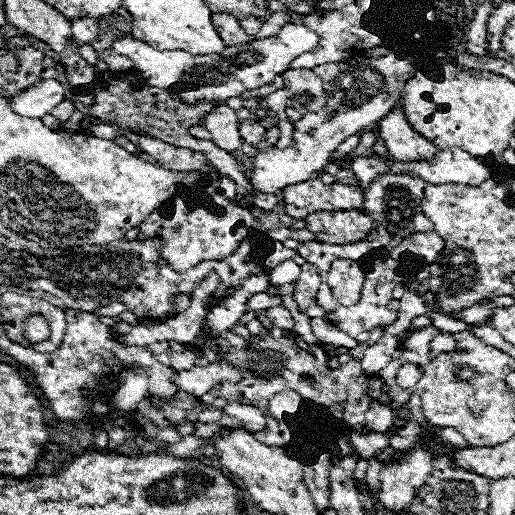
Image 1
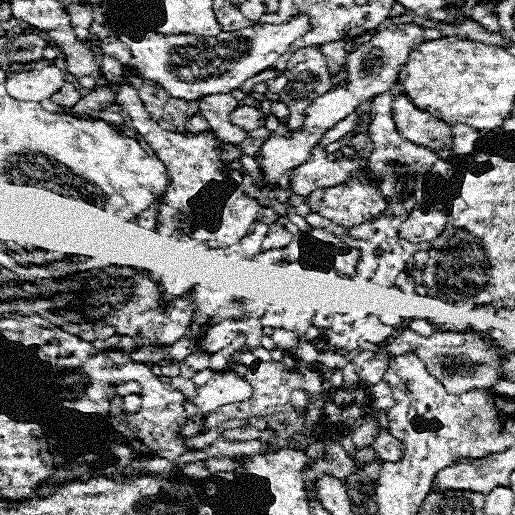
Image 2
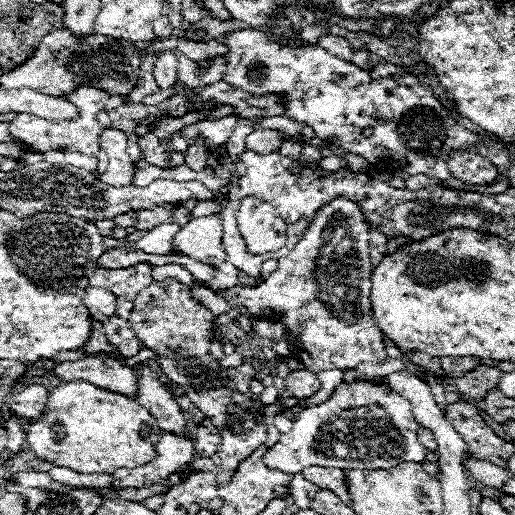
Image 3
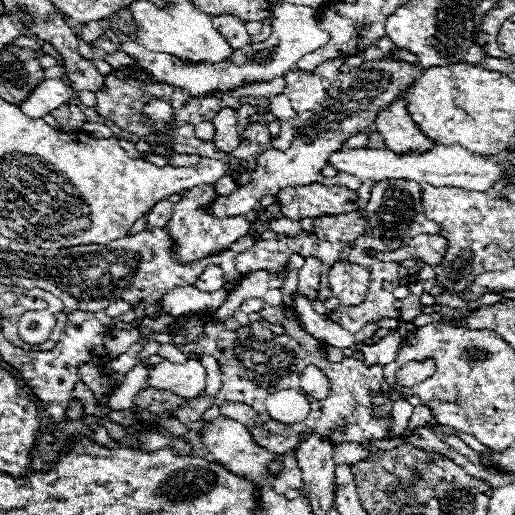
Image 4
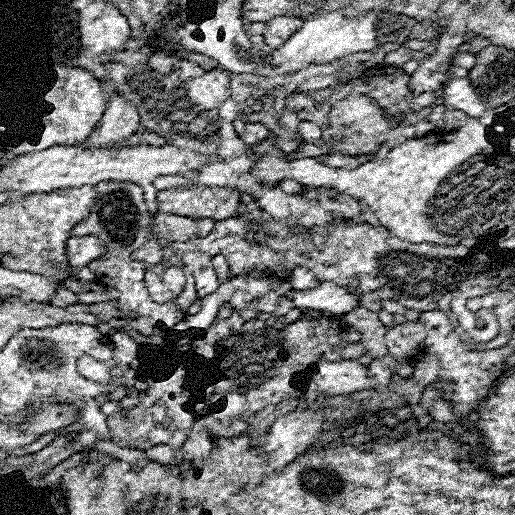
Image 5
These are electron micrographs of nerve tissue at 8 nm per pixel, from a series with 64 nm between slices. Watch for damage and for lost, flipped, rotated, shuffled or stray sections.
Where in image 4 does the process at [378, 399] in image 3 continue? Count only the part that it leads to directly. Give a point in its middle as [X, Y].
[296, 34]

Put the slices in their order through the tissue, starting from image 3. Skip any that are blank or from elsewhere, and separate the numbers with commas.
3, 2, 1, 4, 5

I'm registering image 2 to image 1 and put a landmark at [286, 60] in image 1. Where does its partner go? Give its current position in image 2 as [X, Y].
[289, 44]

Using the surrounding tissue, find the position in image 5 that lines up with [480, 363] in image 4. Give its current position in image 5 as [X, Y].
[34, 363]

